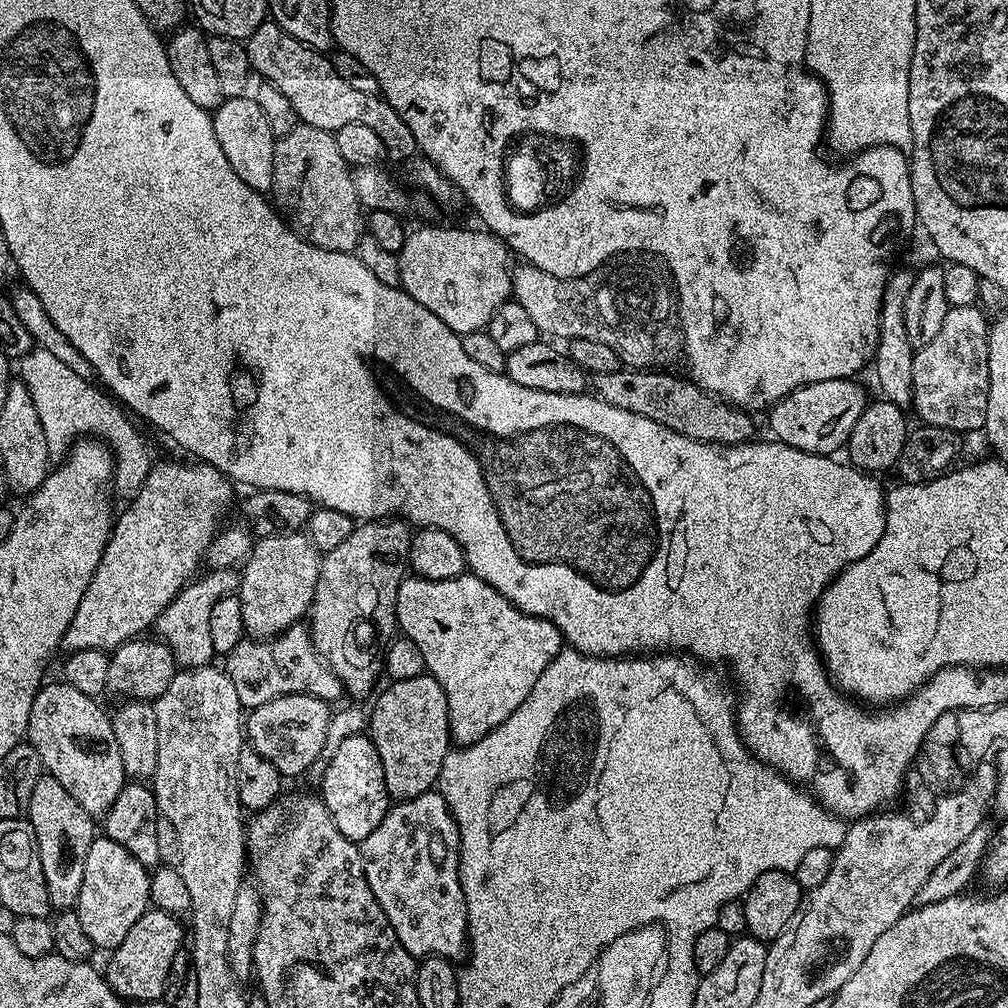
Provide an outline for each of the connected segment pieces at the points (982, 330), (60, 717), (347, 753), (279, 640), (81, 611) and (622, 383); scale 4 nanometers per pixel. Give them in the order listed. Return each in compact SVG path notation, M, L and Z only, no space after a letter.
M970 306L949 307L938 334L926 346L915 349L914 390L911 407L924 424L949 428L952 432L979 433L986 422L988 377L988 325L985 309Z
M63 682L45 683L32 699L27 743L34 746L40 767L60 783L93 818L102 818L114 806L114 798L124 788L126 777L118 738L114 738L112 717L99 708L91 696Z
M361 734L346 738L342 746L331 749L327 760L318 795L326 810L330 810L334 826L338 826L346 838L357 842L365 840L378 826L378 822L382 822L390 807L390 797L384 788L382 758L378 758L378 750L372 739Z
M303 623L291 624L279 636L267 640L240 640L238 646L230 650L222 668L227 672L230 682L234 682L234 690L238 690L241 705L248 710L286 694L310 694L329 702L335 702L339 696L345 695L344 683L324 663L312 644L311 631Z
M164 460L161 464L153 463L146 474L145 481L142 482L141 488L131 497L132 505L125 510L124 513L115 517L112 532L108 536L106 542L106 550L102 550L102 558L98 562L98 570L94 570L94 578L90 578L90 586L86 586L86 594L82 594L82 602L78 602L78 610L74 614L74 618L70 618L70 626L66 630L62 641L63 647L68 652L77 652L78 650L90 650L91 648L103 648L105 650L115 650L119 644L124 644L127 640L137 639L141 634L155 625L158 614L162 614L162 610L166 610L166 606L170 606L170 602L197 575L196 567L202 564L207 557L208 547L212 545L212 539L215 538L217 532L221 531L222 523L220 519L224 516L224 511L228 508L228 503L232 500L233 481L229 480L227 475L219 472L214 466L203 462L191 462L192 464L183 464L180 460Z
M621 370L609 376L592 376L590 384L600 399L610 402L610 406L630 410L630 414L642 414L691 440L707 444L746 444L753 439L753 417L745 409L734 408L727 400L719 399L692 383L691 379L683 379L679 380L668 372Z

